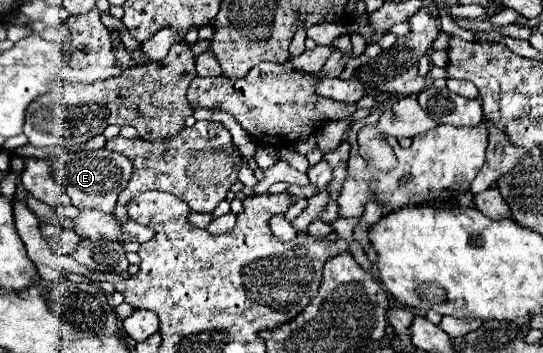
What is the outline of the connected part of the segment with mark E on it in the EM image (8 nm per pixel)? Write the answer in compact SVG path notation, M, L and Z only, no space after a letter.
M98 149L66 153L58 159L52 159L52 171L56 183L64 187L72 205L76 205L78 209L100 209L104 213L112 213L120 191L128 185L128 179L132 177L132 163L124 155L112 153L108 149Z

